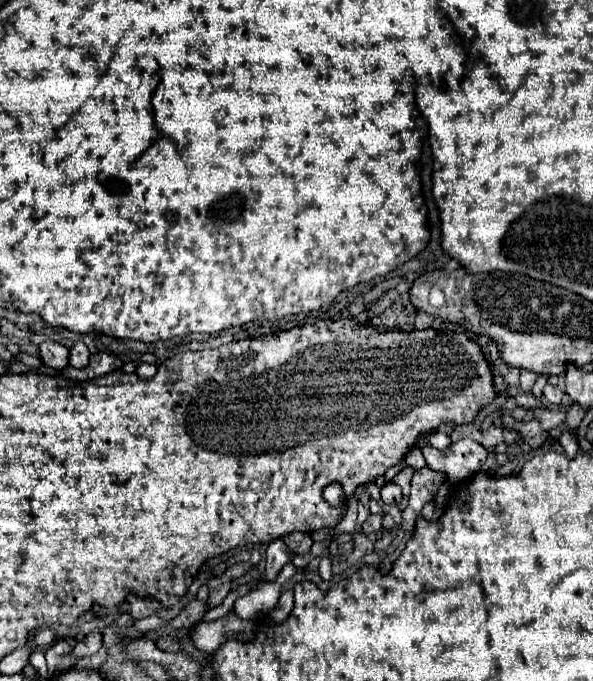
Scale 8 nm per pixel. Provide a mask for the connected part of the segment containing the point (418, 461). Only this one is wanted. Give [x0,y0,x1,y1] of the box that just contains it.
[404,447,426,470]

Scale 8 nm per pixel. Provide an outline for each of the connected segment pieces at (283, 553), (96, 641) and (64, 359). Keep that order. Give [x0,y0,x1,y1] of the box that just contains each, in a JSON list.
[[264,538,292,580],[72,630,102,658],[40,342,68,368]]

